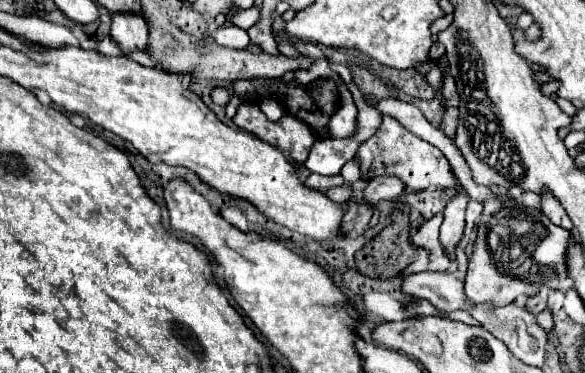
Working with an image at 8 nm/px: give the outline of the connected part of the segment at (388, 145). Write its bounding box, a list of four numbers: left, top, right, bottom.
[355,116,459,192]

